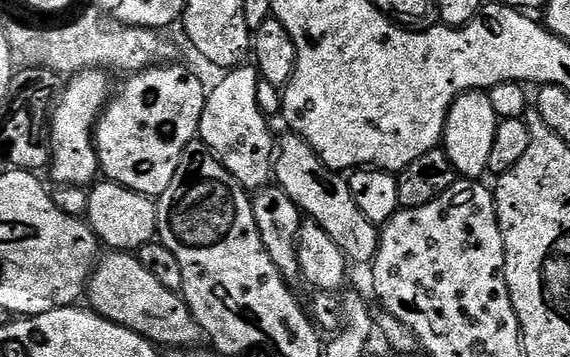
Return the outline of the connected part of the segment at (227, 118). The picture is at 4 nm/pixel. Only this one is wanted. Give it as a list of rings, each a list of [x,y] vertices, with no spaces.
[[[238,66],[230,68],[217,85],[208,89],[201,115],[199,140],[208,151],[212,152],[221,165],[224,166],[235,179],[247,190],[256,190],[266,187],[273,176],[273,161],[275,159],[275,135],[269,129],[270,121],[261,112],[259,99],[256,97],[259,73],[253,66]]]

